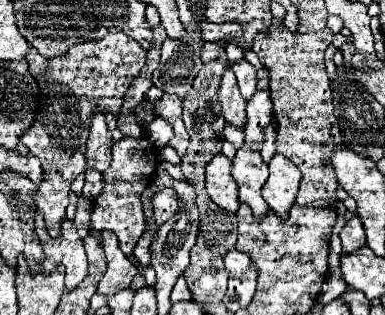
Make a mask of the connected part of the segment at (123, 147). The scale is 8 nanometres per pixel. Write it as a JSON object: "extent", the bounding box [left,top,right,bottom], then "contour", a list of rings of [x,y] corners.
{"extent":[91,137,159,257],"contour":[[[123,137],[119,143],[113,145],[111,167],[103,173],[103,193],[93,203],[91,227],[95,231],[111,229],[117,235],[121,249],[127,257],[133,255],[133,247],[137,245],[139,237],[145,231],[145,217],[143,217],[143,209],[141,209],[141,193],[153,181],[157,165],[159,165],[157,151],[147,137],[141,137],[141,139]]]}

